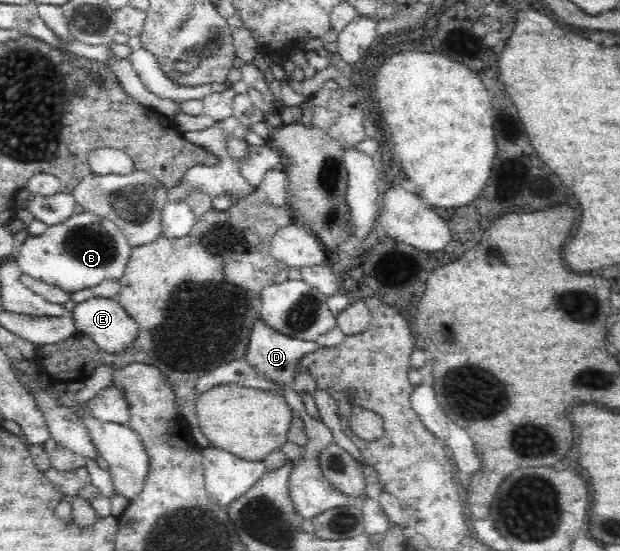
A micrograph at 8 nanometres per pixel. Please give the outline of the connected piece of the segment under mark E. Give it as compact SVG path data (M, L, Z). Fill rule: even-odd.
M90 298L73 309L73 320L79 334L88 337L108 354L120 354L139 335L138 323L126 312L116 298Z

